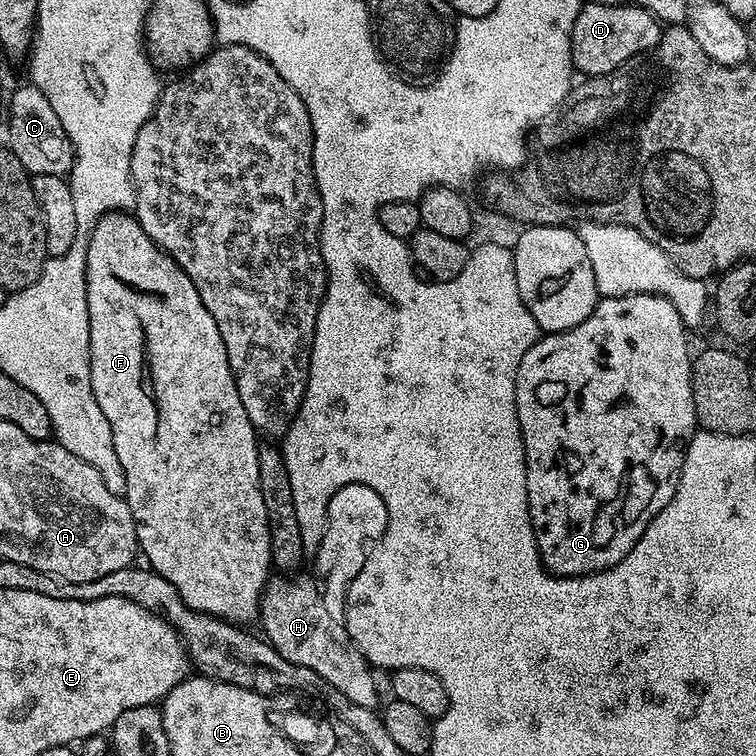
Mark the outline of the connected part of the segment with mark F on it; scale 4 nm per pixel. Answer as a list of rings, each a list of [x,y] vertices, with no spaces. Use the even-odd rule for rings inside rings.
[[[108,212],[96,224],[87,236],[86,250],[86,306],[90,322],[90,386],[94,390],[94,398],[98,398],[98,407],[106,414],[106,422],[110,422],[110,430],[114,434],[114,451],[122,462],[122,470],[126,474],[126,490],[124,499],[130,506],[130,514],[136,523],[136,543],[142,556],[145,556],[147,567],[151,568],[180,595],[180,601],[191,610],[202,616],[214,616],[217,620],[226,620],[237,626],[248,626],[260,615],[260,596],[264,586],[270,579],[272,567],[272,551],[270,550],[270,530],[266,518],[266,506],[262,503],[262,490],[258,490],[258,454],[261,445],[256,444],[258,433],[253,428],[246,414],[246,406],[242,406],[242,398],[238,394],[238,386],[234,382],[234,374],[230,362],[226,358],[226,346],[222,342],[222,334],[218,334],[218,326],[214,318],[210,318],[210,310],[202,306],[202,298],[198,298],[198,290],[194,290],[194,282],[174,262],[174,258],[161,250],[142,230],[139,220],[128,212]]]

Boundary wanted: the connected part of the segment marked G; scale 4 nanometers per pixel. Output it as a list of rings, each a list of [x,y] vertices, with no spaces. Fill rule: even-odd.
[[[653,292],[650,294],[630,294],[629,296],[605,296],[597,303],[596,309],[590,314],[590,318],[586,318],[586,322],[582,322],[565,332],[553,332],[551,334],[541,335],[540,339],[530,346],[530,350],[524,352],[522,366],[516,368],[516,409],[518,410],[518,422],[522,430],[524,453],[526,454],[528,509],[530,510],[530,522],[534,530],[536,545],[540,548],[540,563],[553,576],[588,576],[592,572],[604,572],[607,568],[612,568],[618,562],[622,562],[622,558],[626,558],[626,554],[630,554],[630,550],[638,542],[638,538],[642,538],[642,534],[646,530],[649,522],[664,509],[666,502],[670,502],[670,498],[674,498],[674,490],[678,486],[678,478],[682,470],[682,462],[684,461],[684,451],[688,449],[688,441],[698,431],[696,411],[694,410],[694,390],[692,389],[693,357],[690,355],[690,352],[688,356],[688,336],[690,336],[689,329],[685,328],[682,318],[678,314],[678,310],[674,310],[674,306],[665,296],[655,296]]]

